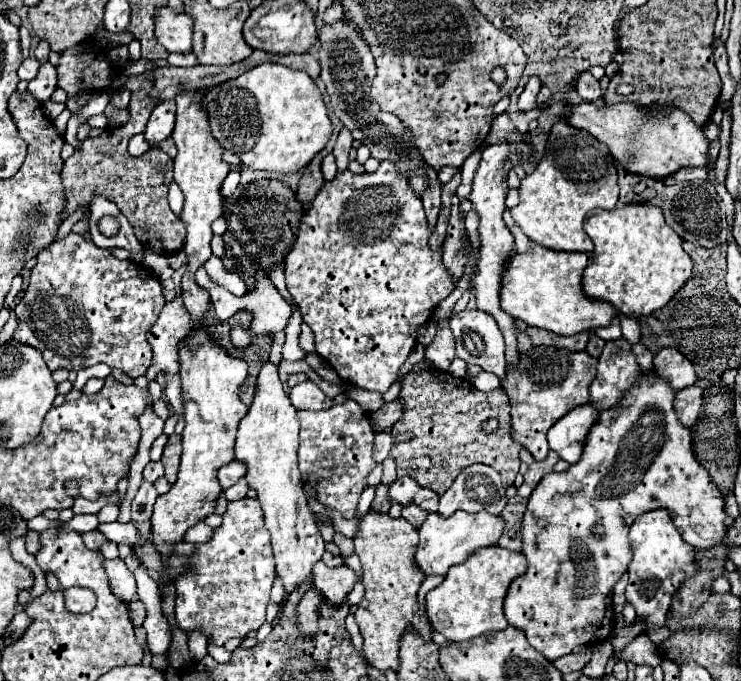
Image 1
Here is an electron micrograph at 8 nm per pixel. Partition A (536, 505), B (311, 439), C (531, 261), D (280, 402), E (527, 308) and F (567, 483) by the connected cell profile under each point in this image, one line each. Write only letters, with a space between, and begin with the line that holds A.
A F
B
C E
D

